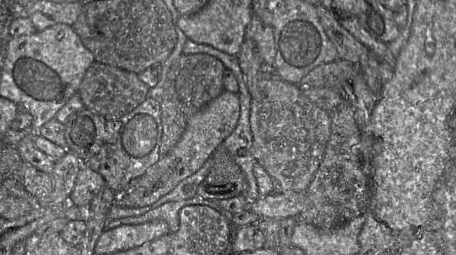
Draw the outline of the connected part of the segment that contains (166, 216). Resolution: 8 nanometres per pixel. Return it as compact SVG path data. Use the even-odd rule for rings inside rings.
M194 196L186 200L164 203L163 205L160 205L139 216L108 220L105 230L113 229L125 224L142 224L153 220L163 220L168 224L170 233L174 233L179 229L180 210L189 205L204 205L212 208L220 207L218 200L210 200L204 199L200 196Z

